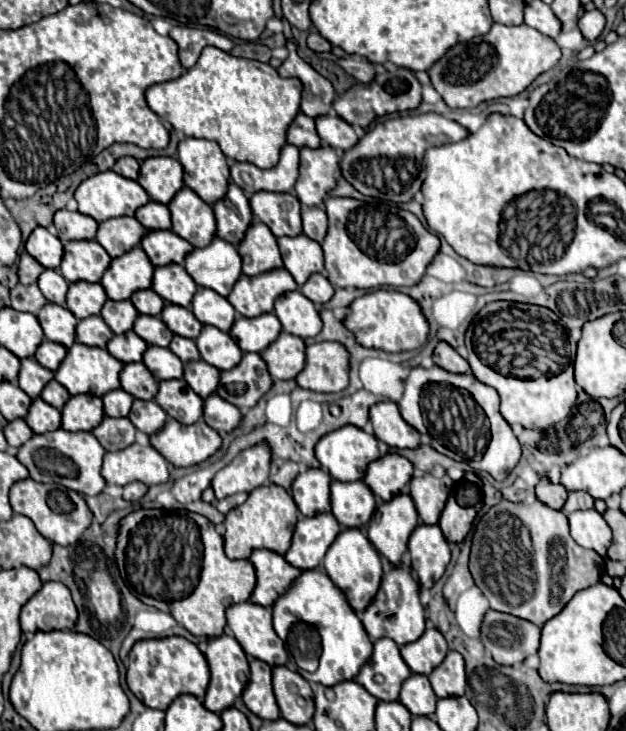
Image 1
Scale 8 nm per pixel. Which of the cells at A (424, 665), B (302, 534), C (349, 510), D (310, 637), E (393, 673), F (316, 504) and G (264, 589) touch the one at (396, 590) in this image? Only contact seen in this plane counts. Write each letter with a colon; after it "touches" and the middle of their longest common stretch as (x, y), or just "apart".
A: touches (414, 640)
B: apart
C: apart
D: touches (364, 627)
E: touches (390, 638)
F: apart
G: apart

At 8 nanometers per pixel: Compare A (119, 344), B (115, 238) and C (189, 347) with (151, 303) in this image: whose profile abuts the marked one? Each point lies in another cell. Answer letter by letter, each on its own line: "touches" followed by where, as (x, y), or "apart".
A: apart
B: apart
C: apart

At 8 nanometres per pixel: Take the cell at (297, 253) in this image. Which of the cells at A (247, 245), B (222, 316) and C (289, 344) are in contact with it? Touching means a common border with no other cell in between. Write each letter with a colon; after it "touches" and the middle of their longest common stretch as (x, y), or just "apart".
A: touches (280, 252)
B: apart
C: apart

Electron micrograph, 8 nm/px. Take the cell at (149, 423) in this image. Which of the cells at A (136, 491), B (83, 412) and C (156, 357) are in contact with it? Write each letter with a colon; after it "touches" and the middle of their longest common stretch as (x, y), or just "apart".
A: apart
B: apart
C: apart

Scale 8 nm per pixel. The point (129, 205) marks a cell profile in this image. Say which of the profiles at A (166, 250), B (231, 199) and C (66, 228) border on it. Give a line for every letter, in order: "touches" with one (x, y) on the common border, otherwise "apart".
A: apart
B: apart
C: touches (87, 215)

